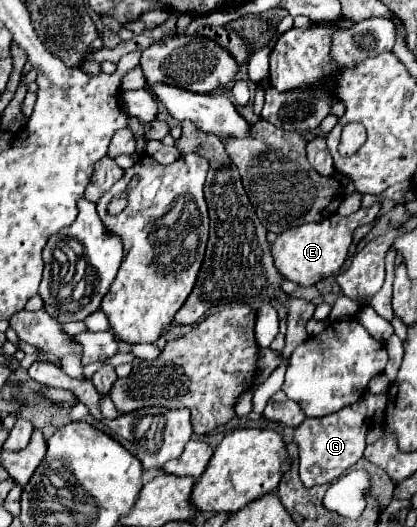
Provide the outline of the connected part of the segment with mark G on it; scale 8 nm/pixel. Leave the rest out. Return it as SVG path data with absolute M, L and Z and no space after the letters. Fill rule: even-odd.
M363 395L359 403L345 407L329 417L305 419L295 427L293 441L299 447L299 475L305 487L315 487L339 479L349 467L353 467L365 449L365 433L371 427L371 417L379 407L385 407L385 395Z

